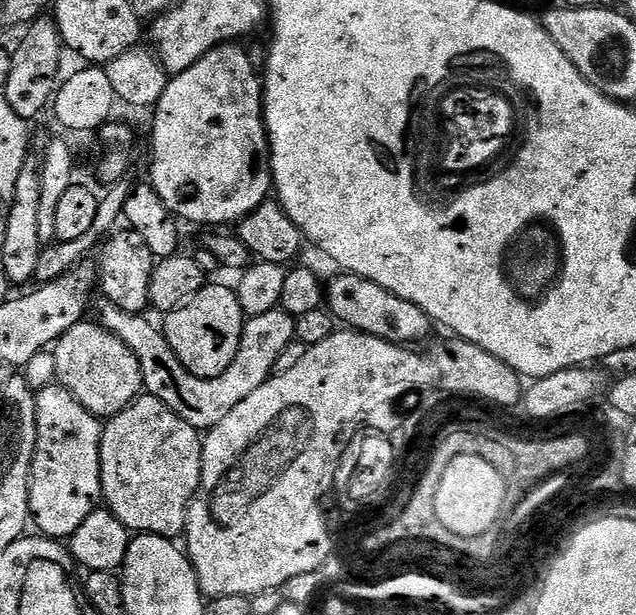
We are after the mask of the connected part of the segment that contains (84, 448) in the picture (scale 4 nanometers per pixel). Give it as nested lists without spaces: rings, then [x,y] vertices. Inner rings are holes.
[[[51,385],[37,390],[34,395],[36,401],[36,452],[32,455],[32,468],[30,469],[30,477],[28,478],[28,514],[31,522],[36,523],[36,527],[41,536],[57,541],[67,540],[78,529],[78,525],[82,525],[82,521],[86,521],[86,517],[90,517],[92,511],[97,510],[98,504],[101,502],[100,494],[100,436],[102,434],[102,423],[97,416],[88,412],[82,404],[77,402],[75,397],[59,385]]]

